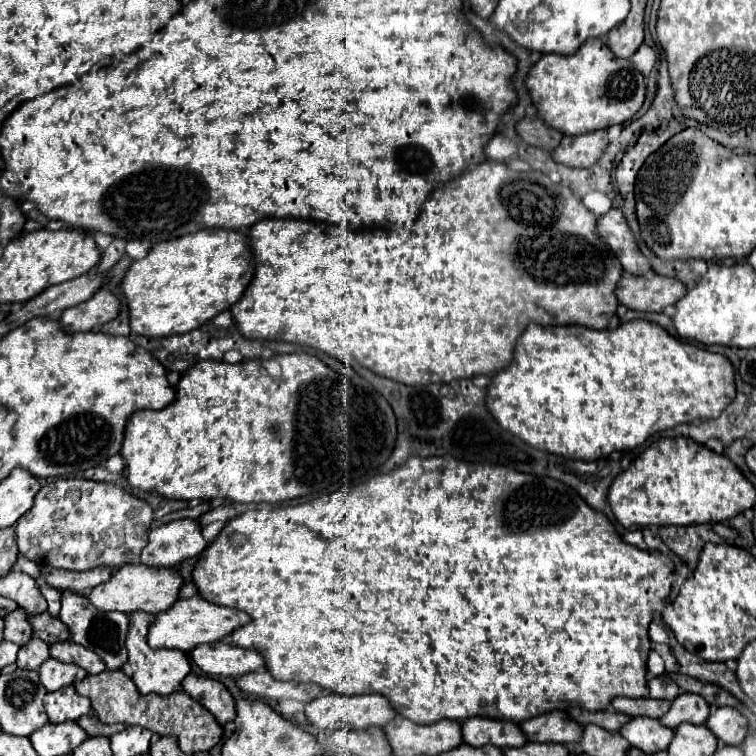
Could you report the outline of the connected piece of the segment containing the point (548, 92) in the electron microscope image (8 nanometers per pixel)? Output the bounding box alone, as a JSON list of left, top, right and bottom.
[526,41,646,135]

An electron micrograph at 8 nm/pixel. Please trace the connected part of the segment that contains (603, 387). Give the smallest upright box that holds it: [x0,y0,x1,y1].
[486,319,734,461]

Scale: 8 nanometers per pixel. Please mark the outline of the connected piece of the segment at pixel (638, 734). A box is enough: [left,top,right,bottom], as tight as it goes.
[620,717,674,753]

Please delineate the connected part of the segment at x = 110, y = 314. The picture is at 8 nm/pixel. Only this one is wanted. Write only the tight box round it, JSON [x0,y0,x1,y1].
[60,289,120,333]

